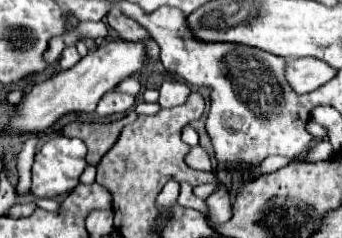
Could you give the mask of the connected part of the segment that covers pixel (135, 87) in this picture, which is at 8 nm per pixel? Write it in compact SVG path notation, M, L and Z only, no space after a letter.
M127 77L123 83L119 83L119 87L115 87L115 91L129 93L129 95L137 95L141 91L141 83L139 83L137 77Z

